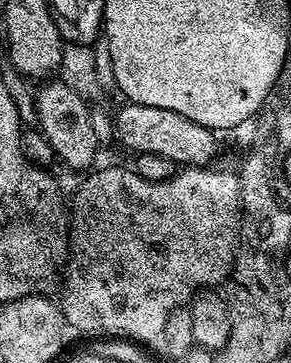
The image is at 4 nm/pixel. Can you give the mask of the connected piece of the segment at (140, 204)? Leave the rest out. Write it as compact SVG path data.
M188 164L177 169L176 173L166 180L157 182L143 178L134 168L128 167L127 170L124 166L108 166L105 170L93 169L87 175L89 178L77 188L76 195L70 198L70 253L67 255L66 269L62 274L62 286L64 282L62 309L69 327L75 333L77 330L80 334L92 334L91 336L99 336L101 339L127 339L137 344L159 343L164 337L166 322L175 310L191 303L192 299L205 288L216 288L219 287L219 282L229 281L242 241L240 175L235 169L215 170L214 167L212 164L207 166Z

